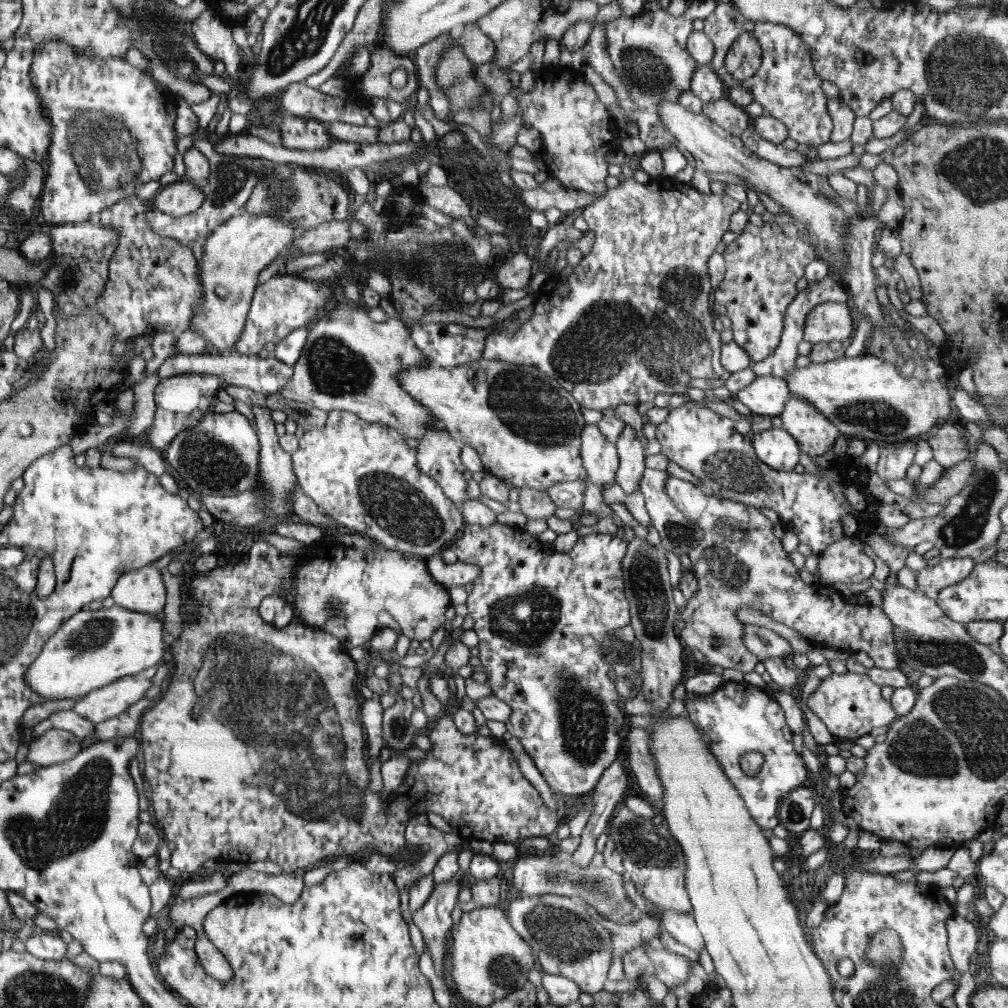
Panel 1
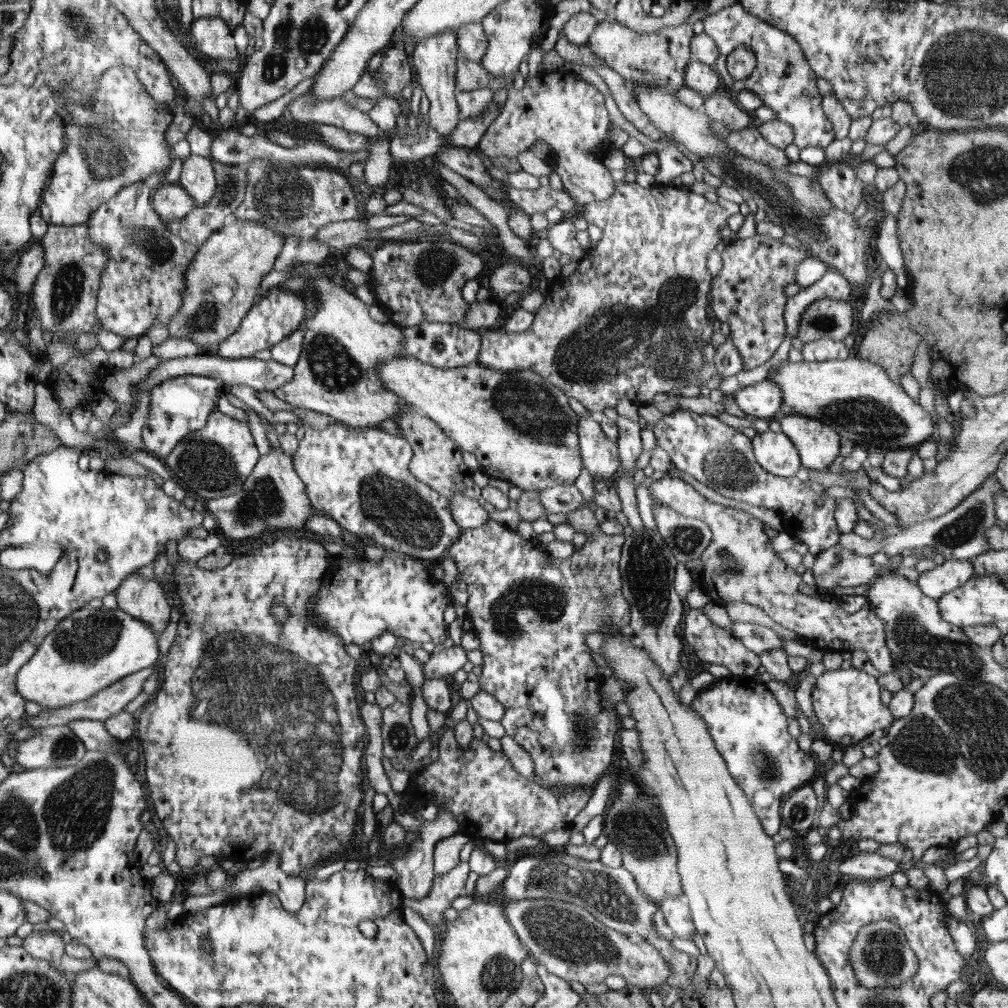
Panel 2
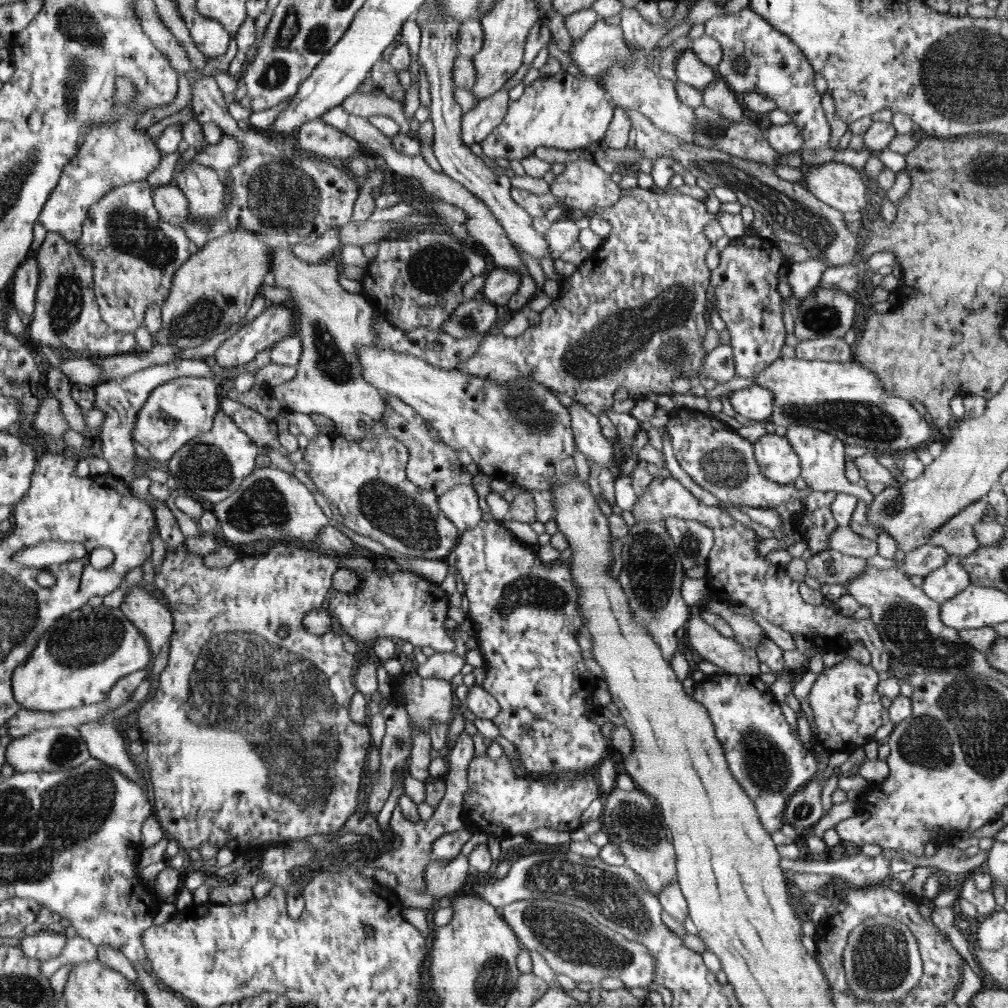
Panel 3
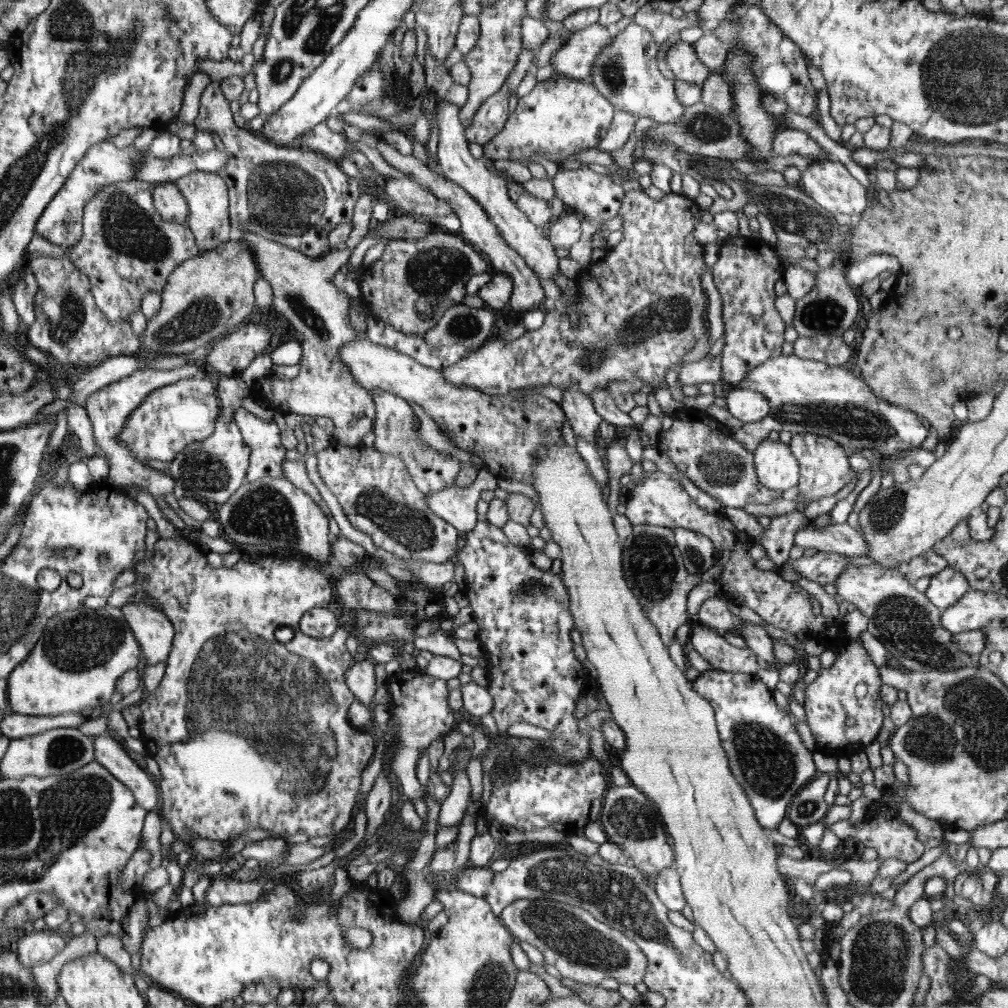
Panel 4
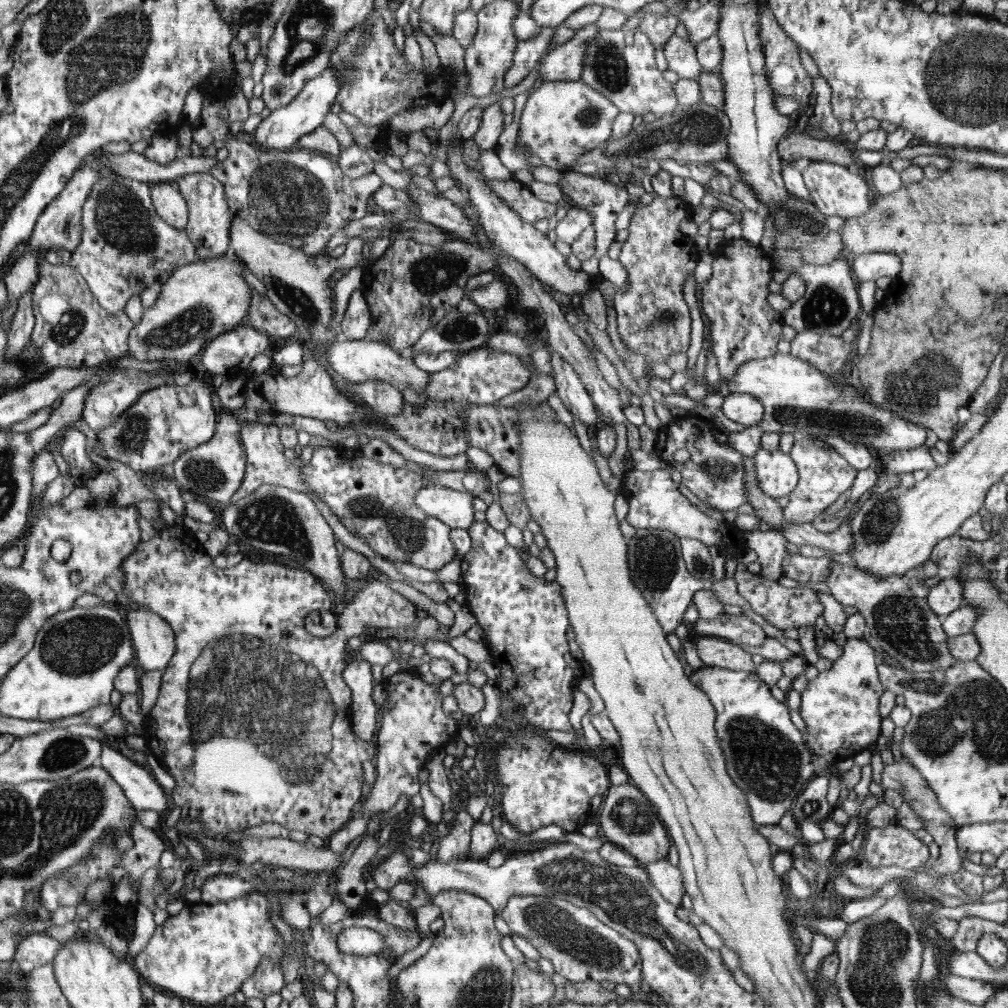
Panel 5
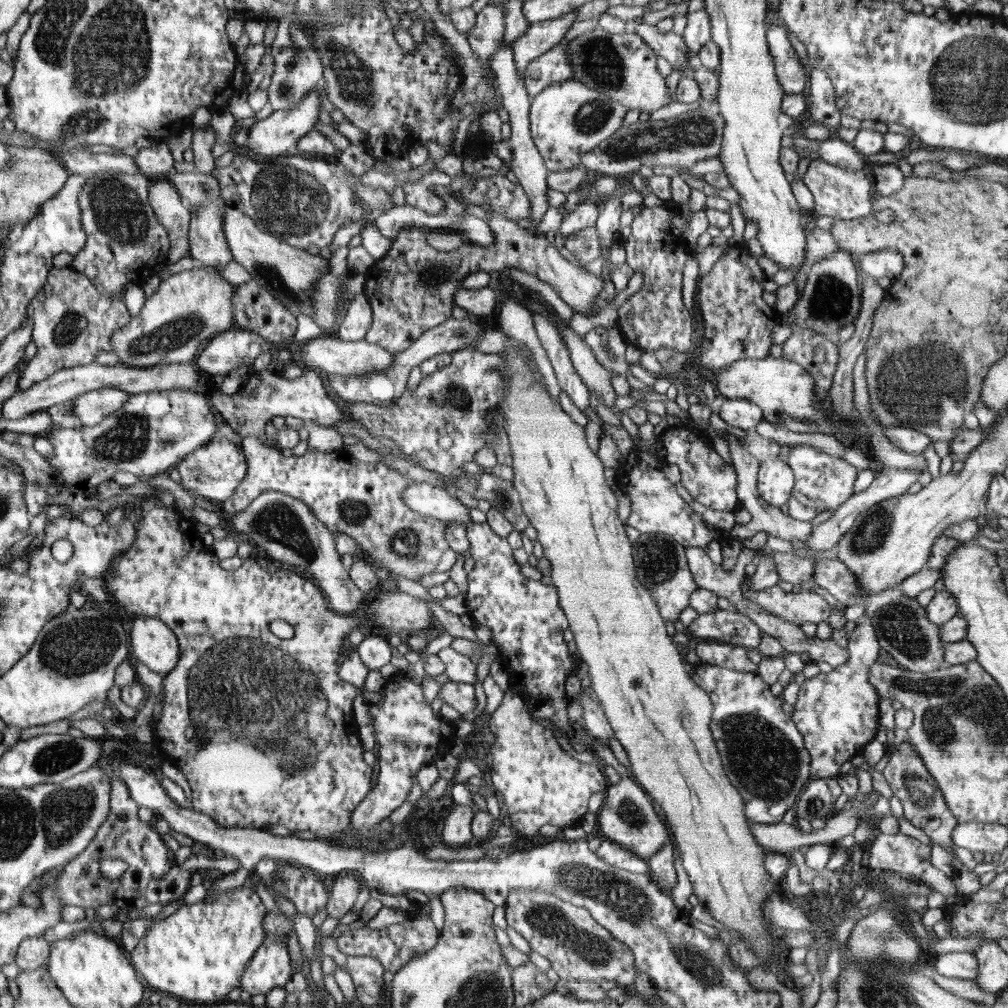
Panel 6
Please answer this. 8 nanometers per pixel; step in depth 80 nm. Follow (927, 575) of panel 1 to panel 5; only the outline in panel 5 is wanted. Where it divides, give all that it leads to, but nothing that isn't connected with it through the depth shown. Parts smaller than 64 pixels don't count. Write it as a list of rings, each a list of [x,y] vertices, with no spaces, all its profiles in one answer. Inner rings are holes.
[[[953,575],[940,580],[925,599],[940,619],[944,619],[964,603],[964,589],[963,582],[957,575]]]

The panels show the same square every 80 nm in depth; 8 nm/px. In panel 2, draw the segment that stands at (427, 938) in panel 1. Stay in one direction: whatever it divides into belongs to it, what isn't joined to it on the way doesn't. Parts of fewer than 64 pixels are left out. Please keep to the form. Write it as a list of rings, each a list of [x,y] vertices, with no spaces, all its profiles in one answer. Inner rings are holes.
[[[458,863],[444,876],[434,873],[433,885],[430,892],[418,900],[406,898],[404,903],[410,906],[414,912],[418,912],[426,924],[432,928],[435,936],[442,936],[446,930],[444,912],[452,906],[452,900],[464,895],[464,887],[469,873],[468,863]]]

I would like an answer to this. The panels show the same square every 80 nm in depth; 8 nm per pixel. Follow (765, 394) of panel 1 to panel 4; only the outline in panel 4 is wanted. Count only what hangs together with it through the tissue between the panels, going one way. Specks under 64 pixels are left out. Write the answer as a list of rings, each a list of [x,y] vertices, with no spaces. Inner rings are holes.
[[[734,388],[727,394],[726,409],[745,424],[762,420],[770,412],[769,400],[761,393],[749,388]]]

